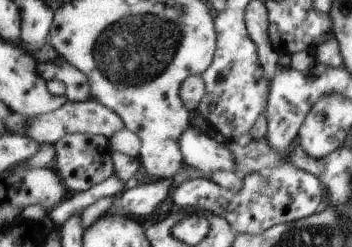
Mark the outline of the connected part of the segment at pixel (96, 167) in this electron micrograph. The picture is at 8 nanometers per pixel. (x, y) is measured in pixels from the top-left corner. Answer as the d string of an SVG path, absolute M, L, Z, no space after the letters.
M88 132L70 133L53 146L56 148L55 172L62 179L70 194L83 192L116 174L114 156L109 140L102 135Z

